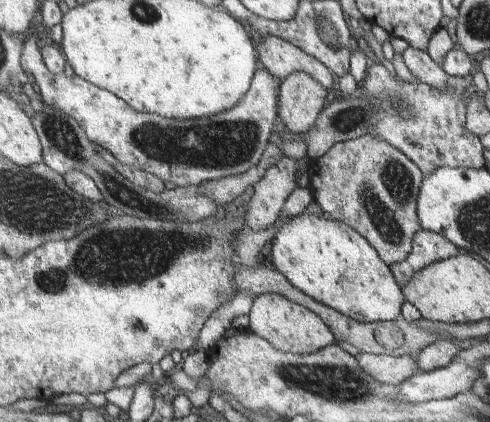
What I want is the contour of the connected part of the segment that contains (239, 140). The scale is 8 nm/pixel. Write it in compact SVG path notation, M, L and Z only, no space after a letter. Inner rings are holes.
M31 34L25 38L23 68L30 79L37 83L43 103L61 112L65 110L65 114L73 116L83 126L89 140L109 150L122 164L155 174L161 180L175 184L176 187L197 186L207 181L239 176L239 174L248 172L261 162L270 142L271 133L278 127L277 123L280 119L278 103L282 82L265 67L258 70L245 98L237 102L233 108L208 118L171 119L155 113L141 113L119 96L109 90L98 88L75 73L55 74L51 72L45 65L43 54L39 52L36 40L37 38Z

